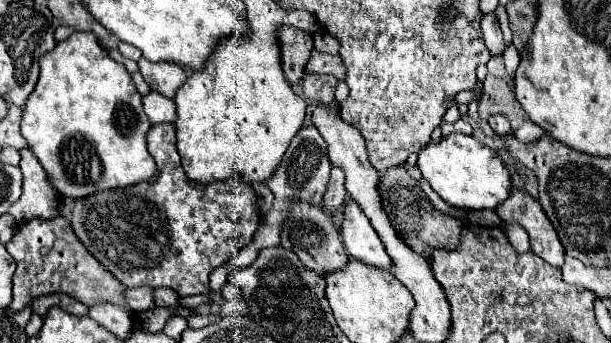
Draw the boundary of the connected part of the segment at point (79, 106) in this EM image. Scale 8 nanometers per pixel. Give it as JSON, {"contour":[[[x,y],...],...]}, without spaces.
{"contour":[[[74,32],[68,40],[56,42],[54,50],[46,52],[38,64],[40,78],[26,102],[20,126],[30,150],[38,156],[40,164],[48,172],[52,186],[64,198],[74,200],[94,194],[96,190],[124,188],[150,180],[156,172],[156,164],[146,150],[146,132],[150,130],[150,120],[144,114],[142,96],[136,90],[128,70],[108,56],[98,38],[92,32]]]}

